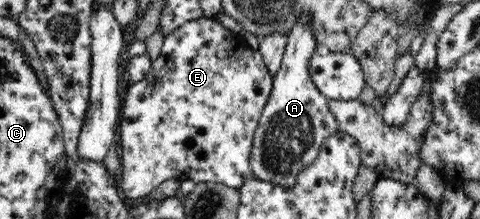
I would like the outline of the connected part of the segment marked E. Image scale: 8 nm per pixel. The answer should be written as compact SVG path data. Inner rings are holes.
M203 16L184 22L179 28L166 34L159 55L152 62L152 70L149 76L146 76L139 82L130 83L125 94L125 102L121 106L121 120L118 122L117 139L121 164L123 165L120 186L127 202L139 200L139 198L146 198L157 186L167 179L177 179L179 181L194 180L198 183L215 182L227 188L239 190L245 184L245 181L254 178L255 176L251 170L249 158L253 148L254 135L258 128L258 120L269 98L272 82L273 77L269 76L265 61L258 49L251 47L242 35L221 26L221 23L217 22L215 17Z

